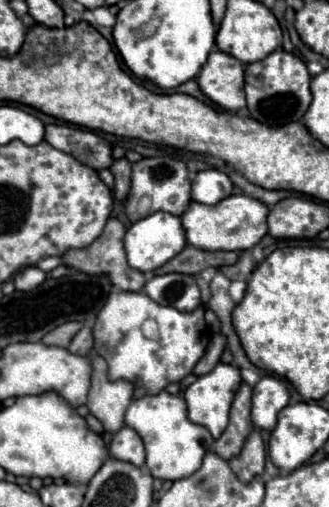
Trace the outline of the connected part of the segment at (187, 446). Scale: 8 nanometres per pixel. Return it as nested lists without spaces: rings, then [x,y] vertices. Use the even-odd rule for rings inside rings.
[[[159,392],[157,396],[143,396],[127,408],[125,414],[125,424],[143,438],[145,450],[147,450],[147,462],[145,466],[149,468],[153,478],[161,480],[179,480],[187,478],[195,470],[199,470],[201,460],[207,452],[213,450],[213,436],[205,426],[193,426],[185,414],[185,400],[175,394]]]

